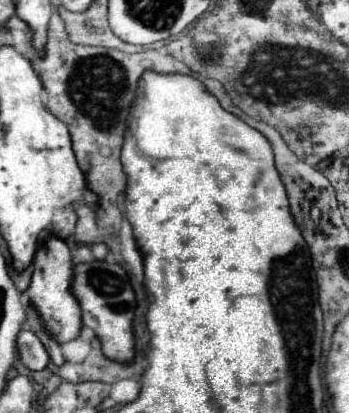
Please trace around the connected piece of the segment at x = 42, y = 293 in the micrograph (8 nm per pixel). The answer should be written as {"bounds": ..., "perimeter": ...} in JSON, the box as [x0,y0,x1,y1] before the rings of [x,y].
{"bounds":[23,233,83,343],"perimeter":[[[49,233],[43,239],[43,243],[41,243],[37,255],[35,255],[35,271],[33,271],[33,277],[31,277],[31,285],[23,293],[23,299],[27,299],[31,305],[35,305],[35,309],[39,311],[45,327],[49,329],[49,333],[53,335],[53,339],[57,343],[73,341],[75,337],[79,337],[81,327],[83,327],[81,307],[71,293],[71,279],[73,279],[71,249],[69,249],[67,241]]]}

